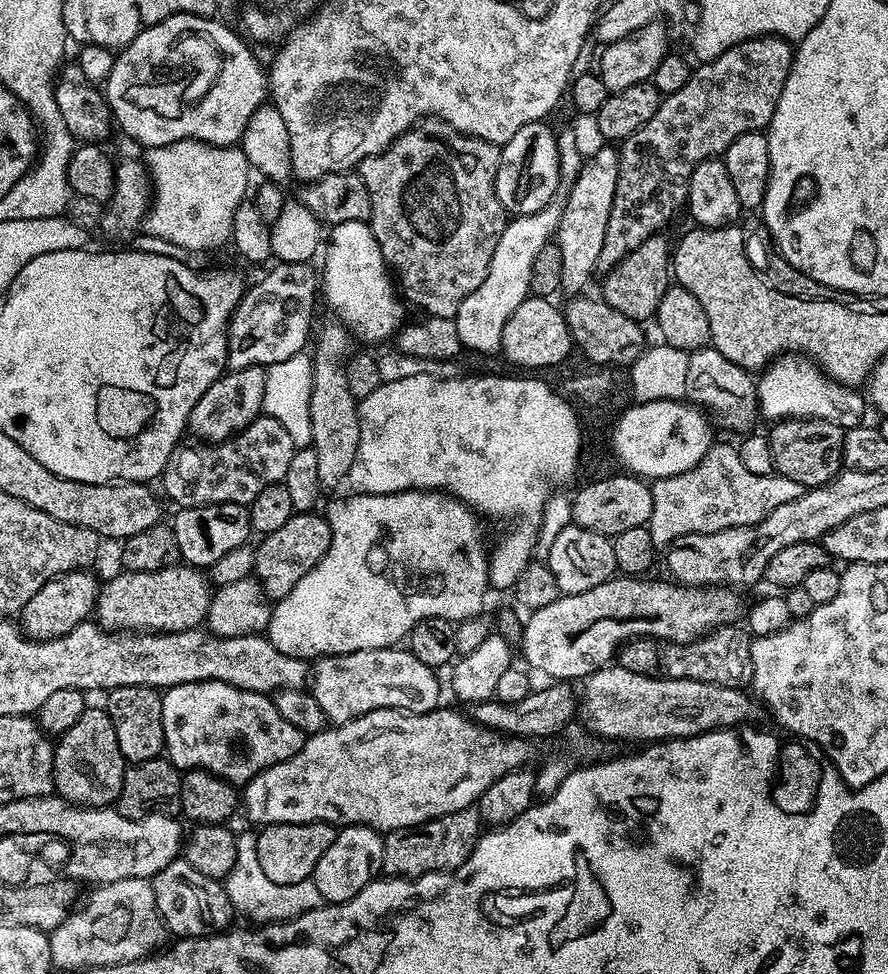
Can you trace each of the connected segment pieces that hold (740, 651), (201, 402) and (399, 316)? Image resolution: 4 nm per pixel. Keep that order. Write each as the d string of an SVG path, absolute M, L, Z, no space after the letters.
M743 627L716 628L707 636L699 636L689 644L668 644L662 652L662 672L667 679L686 678L694 682L710 682L727 688L744 688L752 682L750 646L752 640Z
M243 368L237 372L231 370L225 371L219 380L213 380L207 388L206 394L196 398L196 405L188 419L188 428L193 432L193 437L209 444L220 444L223 440L228 440L231 436L237 436L243 428L250 426L257 416L262 412L262 390L266 390L266 378L264 377L264 368Z
M359 220L358 222L342 222L341 224L331 225L329 234L326 236L326 244L328 240L328 253L324 256L324 272L322 268L322 300L329 304L332 307L332 312L337 321L343 324L345 328L348 329L349 332L352 333L353 337L357 341L365 340L368 344L380 344L383 340L391 341L393 337L397 335L403 326L406 324L406 318L404 318L404 308L406 309L406 304L403 299L398 295L397 285L394 283L393 277L390 275L390 269L388 264L382 258L382 250L378 246L378 242L374 238L374 234L372 233L372 225L371 223Z

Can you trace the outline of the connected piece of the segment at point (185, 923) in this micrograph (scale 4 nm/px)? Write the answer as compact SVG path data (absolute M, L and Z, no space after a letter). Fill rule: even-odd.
M177 858L166 866L158 875L152 877L152 889L156 899L156 908L164 920L164 927L176 938L195 938L198 936L215 936L223 932L234 917L234 909L226 894L223 883L211 880L206 874L198 874L188 861Z

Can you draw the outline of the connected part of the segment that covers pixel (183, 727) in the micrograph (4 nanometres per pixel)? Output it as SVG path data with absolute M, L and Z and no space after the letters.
M203 680L179 684L167 689L161 695L162 726L164 727L164 746L167 759L175 768L191 770L200 768L204 772L213 772L223 780L237 786L243 786L253 780L259 772L264 772L283 760L289 760L298 750L302 750L306 739L282 714L278 714L275 703L265 693L251 692L230 686L217 680Z

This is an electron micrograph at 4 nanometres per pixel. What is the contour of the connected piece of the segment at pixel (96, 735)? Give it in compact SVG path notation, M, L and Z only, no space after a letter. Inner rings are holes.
M88 706L78 722L55 741L52 773L55 791L63 800L81 808L106 808L115 805L122 794L126 761L118 750L114 722L103 707Z

